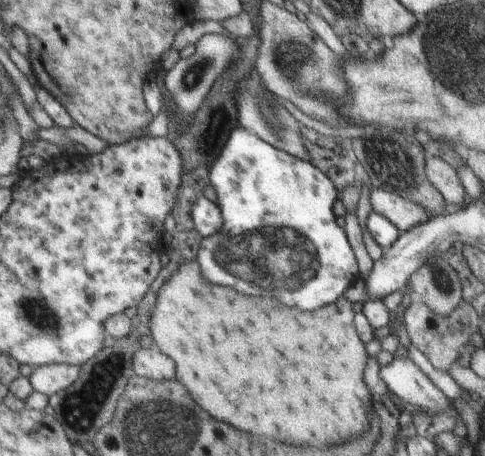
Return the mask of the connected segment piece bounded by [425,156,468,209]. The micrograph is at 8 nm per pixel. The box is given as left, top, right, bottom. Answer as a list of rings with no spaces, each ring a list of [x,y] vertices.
[[[427,156],[425,174],[428,182],[444,197],[449,208],[460,208],[467,203],[467,195],[456,174],[456,169],[442,158]]]

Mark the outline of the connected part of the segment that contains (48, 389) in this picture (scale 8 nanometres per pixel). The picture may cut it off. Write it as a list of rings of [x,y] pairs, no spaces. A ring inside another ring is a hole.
[[[50,364],[33,368],[29,380],[34,391],[50,398],[58,392],[65,392],[79,375],[78,365]]]

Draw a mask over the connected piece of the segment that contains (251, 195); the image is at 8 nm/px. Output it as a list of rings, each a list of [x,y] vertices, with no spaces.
[[[238,128],[230,134],[230,140],[214,164],[210,182],[216,190],[224,224],[217,234],[202,238],[196,260],[202,276],[212,284],[230,286],[246,294],[274,294],[274,298],[280,298],[292,308],[316,310],[337,302],[343,292],[360,279],[356,254],[333,214],[337,189],[328,176],[310,162],[276,150],[256,134]]]

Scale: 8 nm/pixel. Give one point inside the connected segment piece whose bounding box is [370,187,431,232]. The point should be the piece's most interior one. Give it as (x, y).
(404, 214)

